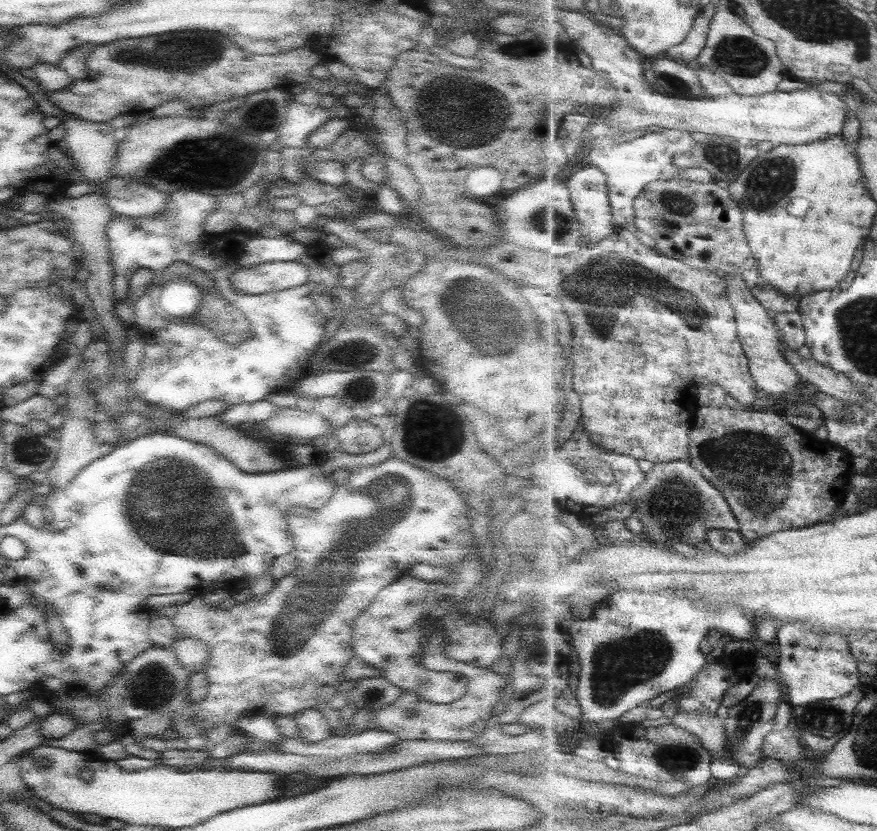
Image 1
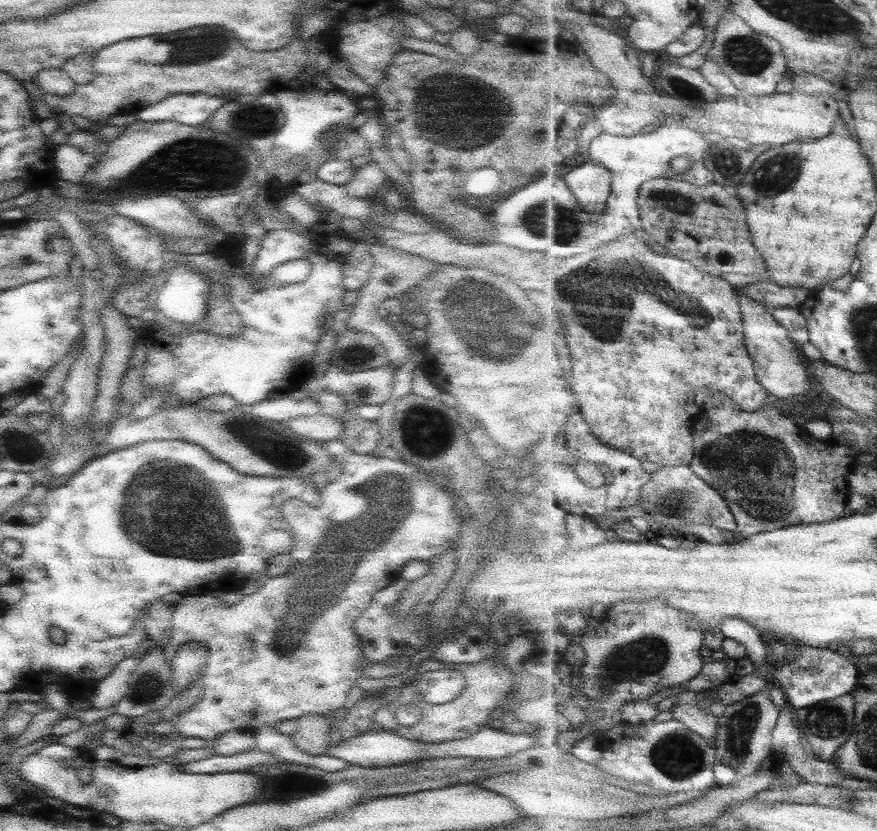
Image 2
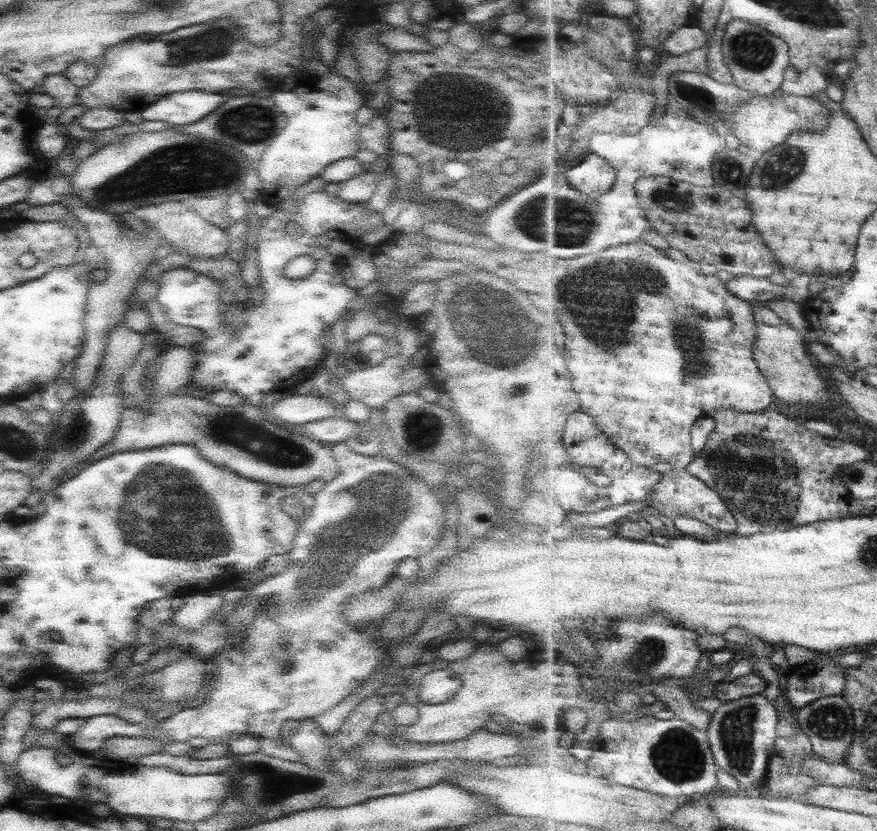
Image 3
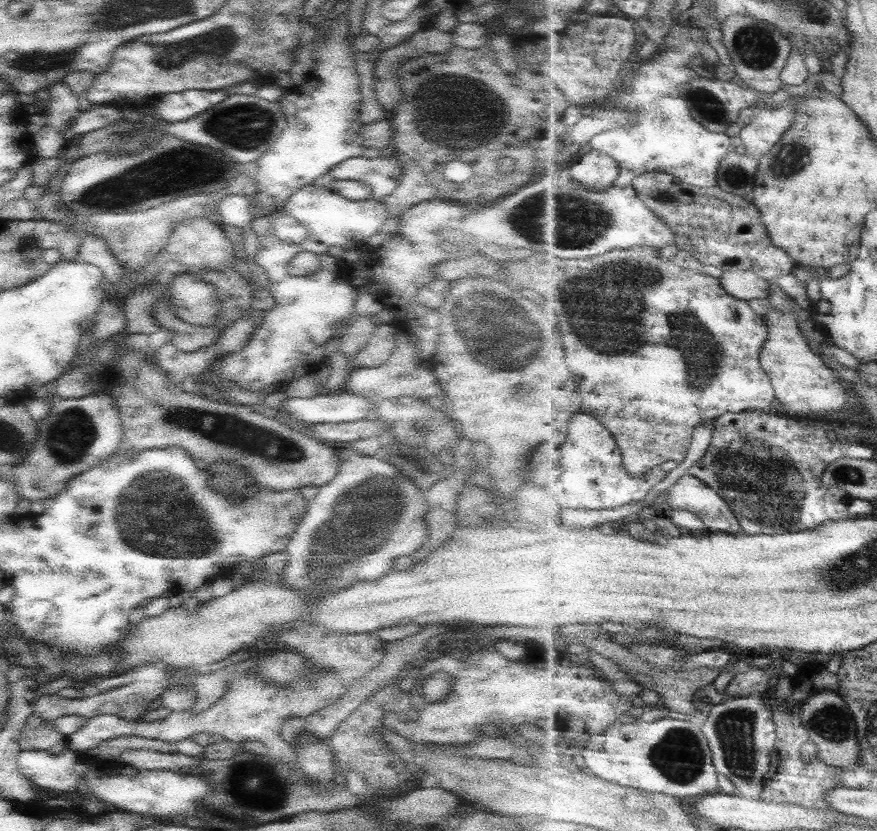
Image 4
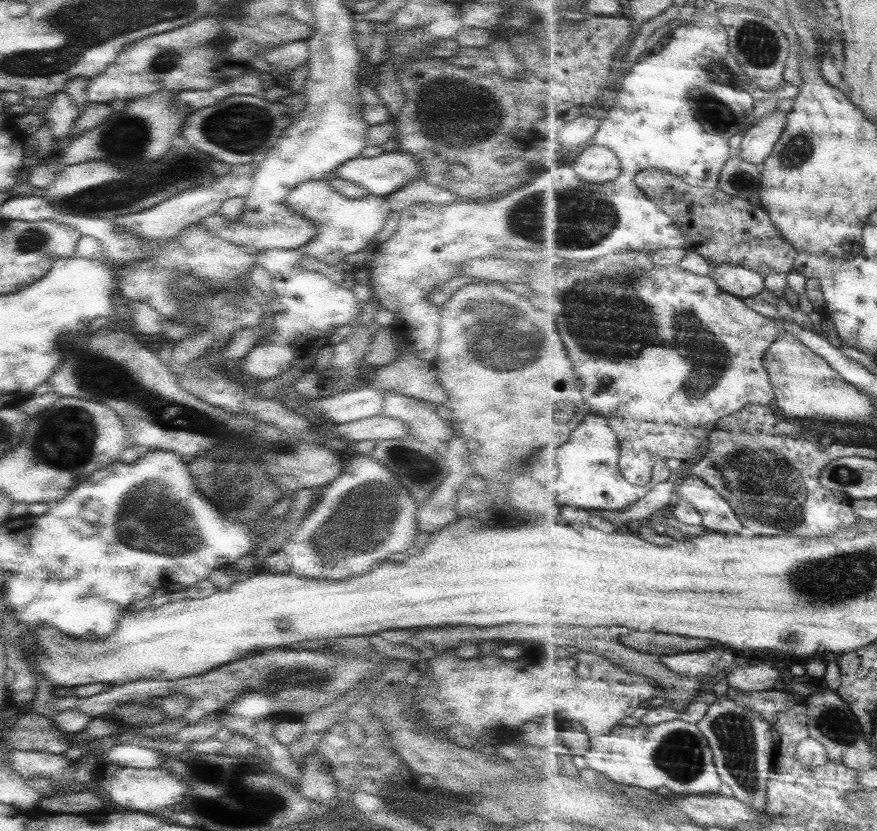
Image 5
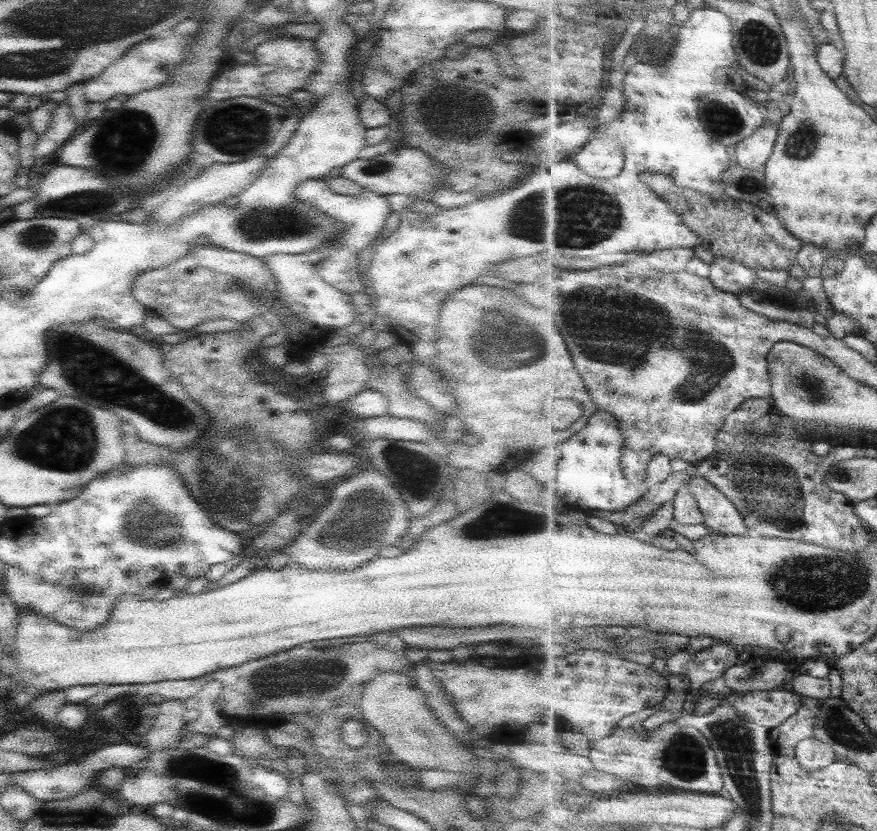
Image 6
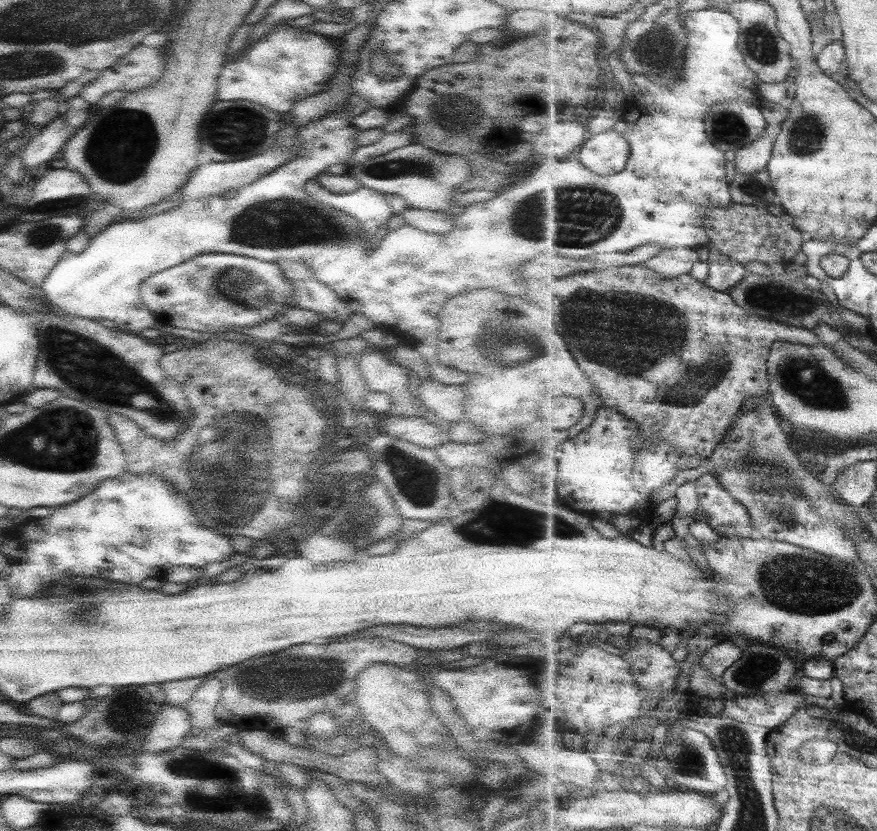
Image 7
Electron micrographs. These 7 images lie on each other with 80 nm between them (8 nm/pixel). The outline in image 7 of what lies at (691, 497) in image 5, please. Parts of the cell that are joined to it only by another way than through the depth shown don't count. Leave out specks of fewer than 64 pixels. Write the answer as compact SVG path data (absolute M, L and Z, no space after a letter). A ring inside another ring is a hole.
M710 473L703 474L695 483L700 496L703 518L719 537L759 537L746 506L731 496L717 477Z

